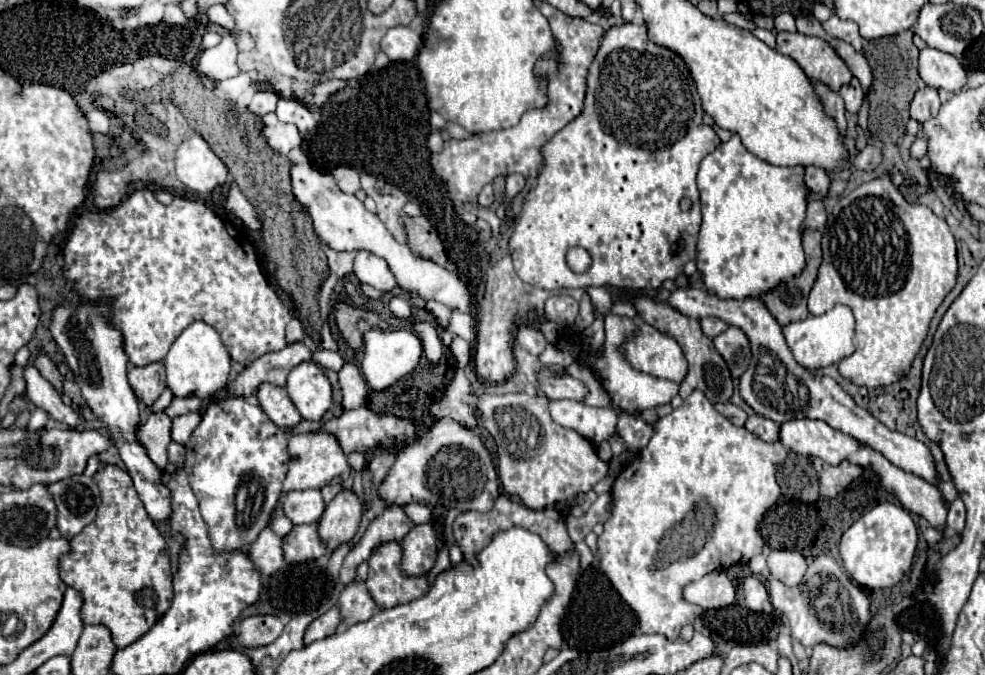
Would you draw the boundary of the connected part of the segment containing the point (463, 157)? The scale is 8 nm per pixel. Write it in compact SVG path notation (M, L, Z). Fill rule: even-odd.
M542 3L542 15L548 19L552 27L552 35L560 51L544 53L536 65L534 75L538 79L548 81L546 97L548 103L542 109L530 109L520 117L520 123L510 129L502 131L486 131L486 133L472 133L466 139L448 139L440 153L434 153L430 163L436 175L446 183L452 201L460 203L474 203L478 199L480 189L486 183L492 183L498 175L508 173L522 173L526 179L536 177L542 167L542 147L550 141L564 125L576 119L584 107L584 93L586 93L586 75L588 67L600 47L600 39L604 29L600 25L592 25L582 17L570 17L560 9L552 7L550 3Z

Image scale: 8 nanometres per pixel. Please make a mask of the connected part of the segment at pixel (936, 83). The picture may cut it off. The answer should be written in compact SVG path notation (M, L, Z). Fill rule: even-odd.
M924 47L918 57L918 71L926 85L936 89L960 91L966 83L966 71L958 63L958 59L950 53Z

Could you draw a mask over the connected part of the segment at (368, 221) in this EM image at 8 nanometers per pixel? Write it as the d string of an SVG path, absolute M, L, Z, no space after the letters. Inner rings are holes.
M304 159L304 163L292 163L290 167L290 179L292 179L292 193L296 197L298 203L302 203L304 211L308 213L314 233L318 235L318 239L336 249L336 251L372 251L374 255L380 255L388 261L392 273L396 275L396 281L402 289L408 289L410 293L422 297L422 299L436 299L440 303L444 303L450 309L460 309L460 311L468 311L472 309L472 297L466 289L466 285L448 269L428 261L428 259L420 259L414 257L410 247L404 243L398 243L392 235L388 235L388 229L380 223L380 219L370 213L362 201L356 195L348 195L342 193L332 175L330 173L320 173L318 169L314 169L310 165L308 159Z

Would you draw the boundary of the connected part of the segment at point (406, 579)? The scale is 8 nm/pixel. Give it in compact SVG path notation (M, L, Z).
M386 541L380 543L374 553L368 559L368 579L366 579L366 589L372 595L372 599L376 601L378 607L386 609L386 607L394 607L400 603L408 603L412 599L422 597L424 593L428 593L428 579L426 575L418 575L418 577L410 577L400 569L402 563L402 545L400 541Z

